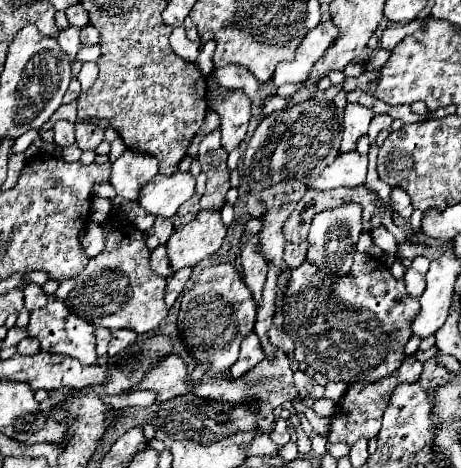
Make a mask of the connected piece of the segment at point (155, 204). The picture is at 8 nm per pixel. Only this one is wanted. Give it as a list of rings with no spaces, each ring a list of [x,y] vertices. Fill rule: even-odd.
[[[190,173],[156,175],[140,189],[138,205],[150,215],[172,217],[176,209],[194,195],[194,183],[196,179]]]

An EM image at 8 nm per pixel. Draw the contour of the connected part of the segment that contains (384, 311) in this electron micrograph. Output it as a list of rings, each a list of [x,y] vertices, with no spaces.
[[[356,253],[350,273],[336,281],[330,281],[326,277],[322,279],[318,275],[318,269],[304,261],[300,267],[292,269],[288,287],[284,291],[284,323],[294,323],[296,357],[298,361],[304,359],[318,373],[324,373],[328,381],[374,383],[382,377],[392,375],[404,359],[402,349],[412,335],[410,323],[418,311],[418,299],[406,295],[404,281],[396,281],[382,261],[366,253]]]

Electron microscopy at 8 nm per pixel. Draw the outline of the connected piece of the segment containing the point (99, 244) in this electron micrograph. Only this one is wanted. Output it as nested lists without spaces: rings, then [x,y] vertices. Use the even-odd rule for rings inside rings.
[[[88,223],[84,229],[82,229],[82,235],[80,235],[80,243],[84,247],[84,253],[88,257],[96,257],[98,253],[102,253],[104,249],[104,229],[98,225],[98,223]]]

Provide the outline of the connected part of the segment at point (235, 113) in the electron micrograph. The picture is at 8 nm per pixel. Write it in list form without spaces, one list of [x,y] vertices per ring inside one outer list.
[[[222,91],[224,99],[212,103],[212,109],[220,115],[220,133],[222,147],[232,151],[240,145],[246,135],[250,119],[250,99],[242,91]]]

